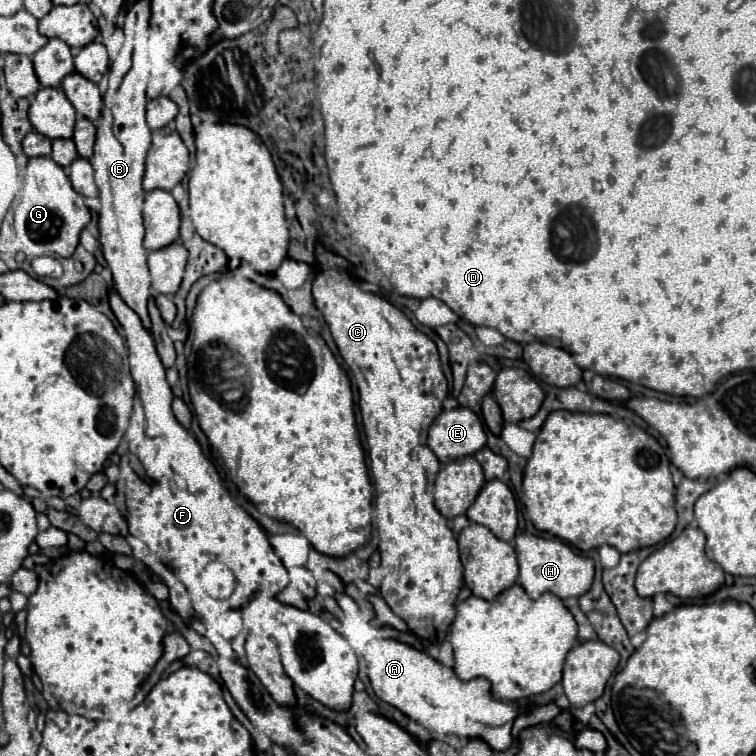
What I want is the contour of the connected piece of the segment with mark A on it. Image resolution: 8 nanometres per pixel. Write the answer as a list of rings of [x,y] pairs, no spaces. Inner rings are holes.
[[[373,640],[363,652],[367,674],[373,692],[379,700],[399,708],[405,716],[425,726],[427,730],[451,736],[481,738],[491,750],[507,750],[513,744],[511,728],[515,718],[527,710],[527,706],[515,706],[501,702],[491,694],[491,682],[487,678],[459,680],[455,672],[431,658],[423,650],[415,650],[409,644],[397,640]]]

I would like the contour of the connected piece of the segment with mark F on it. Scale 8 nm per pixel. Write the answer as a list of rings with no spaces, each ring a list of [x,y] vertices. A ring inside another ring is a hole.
[[[113,290],[109,294],[109,304],[127,340],[131,376],[137,390],[127,428],[129,452],[139,458],[145,474],[155,480],[155,484],[149,486],[133,472],[129,460],[121,460],[121,474],[115,486],[123,516],[129,524],[126,540],[135,563],[140,560],[144,565],[141,560],[155,554],[173,570],[179,570],[179,558],[201,558],[201,566],[211,562],[211,558],[223,562],[237,578],[229,608],[239,608],[249,602],[259,586],[272,586],[271,594],[281,592],[289,584],[289,574],[277,558],[267,532],[229,496],[215,466],[203,456],[199,442],[173,416],[173,392],[165,380],[165,366],[157,356],[151,332],[141,326],[141,318]]]

